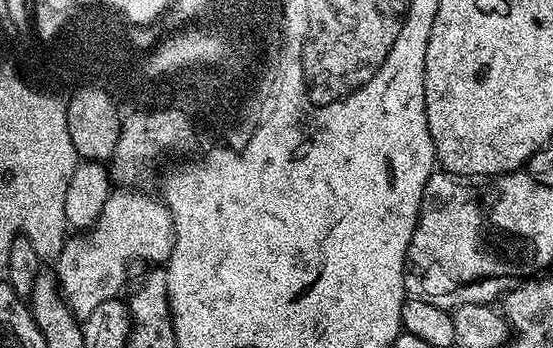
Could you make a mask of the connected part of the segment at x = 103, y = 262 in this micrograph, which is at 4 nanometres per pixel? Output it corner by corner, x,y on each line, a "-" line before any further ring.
114,190
104,202
97,220
88,230
79,231
71,235
63,243
61,252
56,257
56,279
58,287
66,298
66,304
70,311
79,318
85,318
100,306
100,302
113,300
119,295
122,283
126,280
126,263
137,256
155,256
159,262
170,259
174,249
174,223
172,214
168,211
161,199
153,200
145,196
142,190

